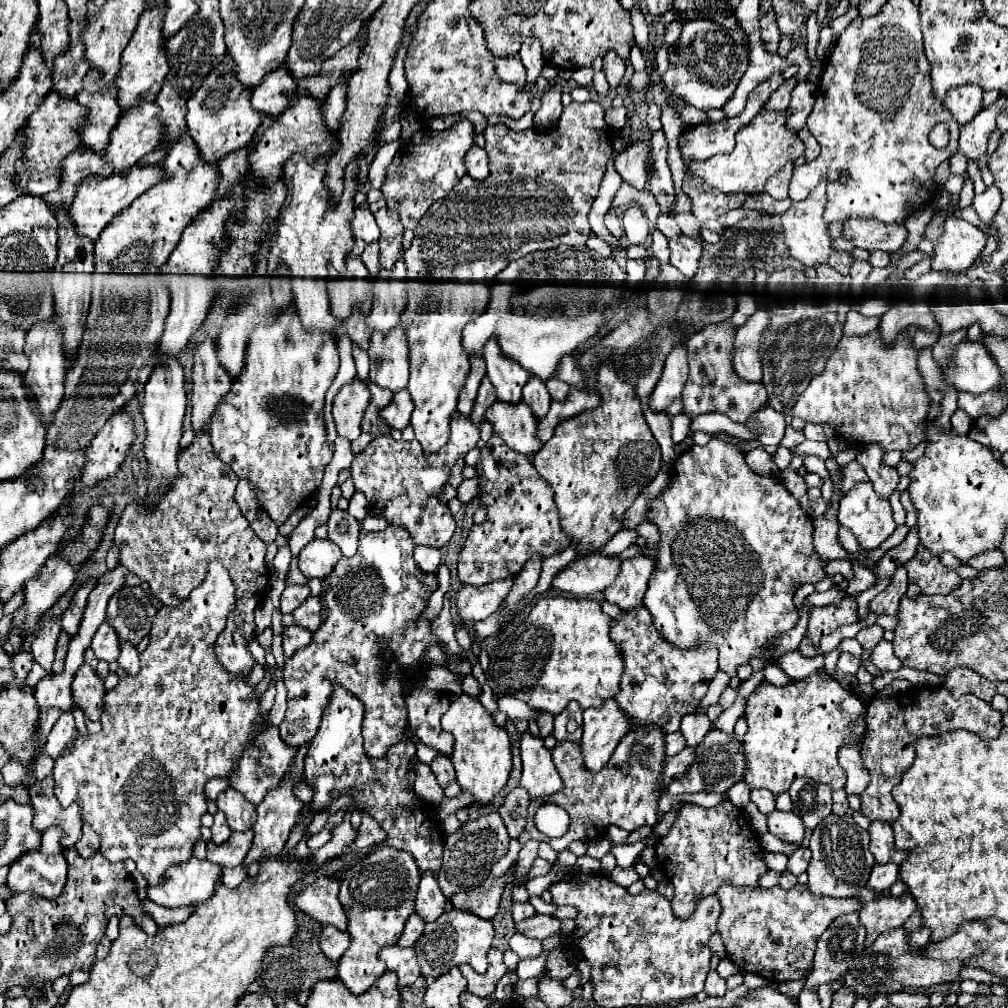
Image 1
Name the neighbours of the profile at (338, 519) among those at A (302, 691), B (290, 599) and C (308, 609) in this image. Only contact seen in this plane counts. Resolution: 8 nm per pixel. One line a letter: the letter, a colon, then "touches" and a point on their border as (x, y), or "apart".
A: touches (350, 556)
B: apart
C: apart

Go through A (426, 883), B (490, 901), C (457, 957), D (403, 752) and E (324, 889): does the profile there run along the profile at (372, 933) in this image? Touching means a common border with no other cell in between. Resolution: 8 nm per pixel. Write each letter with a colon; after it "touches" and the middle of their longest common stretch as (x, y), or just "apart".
A: touches (415, 892)
B: apart
C: apart
D: touches (403, 851)
E: touches (342, 906)

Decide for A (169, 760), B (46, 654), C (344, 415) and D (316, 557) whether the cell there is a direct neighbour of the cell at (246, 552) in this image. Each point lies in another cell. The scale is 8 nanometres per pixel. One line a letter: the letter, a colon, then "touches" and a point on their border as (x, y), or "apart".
A: touches (228, 617)
B: apart
C: apart
D: apart

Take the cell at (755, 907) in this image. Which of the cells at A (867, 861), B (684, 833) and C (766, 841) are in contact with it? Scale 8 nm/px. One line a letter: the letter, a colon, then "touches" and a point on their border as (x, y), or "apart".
A: touches (828, 896)
B: touches (735, 885)
C: apart

